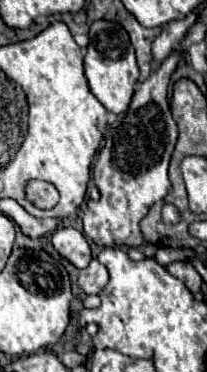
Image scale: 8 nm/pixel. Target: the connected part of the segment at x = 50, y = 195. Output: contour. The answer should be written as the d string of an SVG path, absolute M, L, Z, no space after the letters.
M32 179L26 183L26 199L36 205L38 209L52 209L60 195L58 191L54 189L54 185L46 183L46 181L38 181L38 179Z

